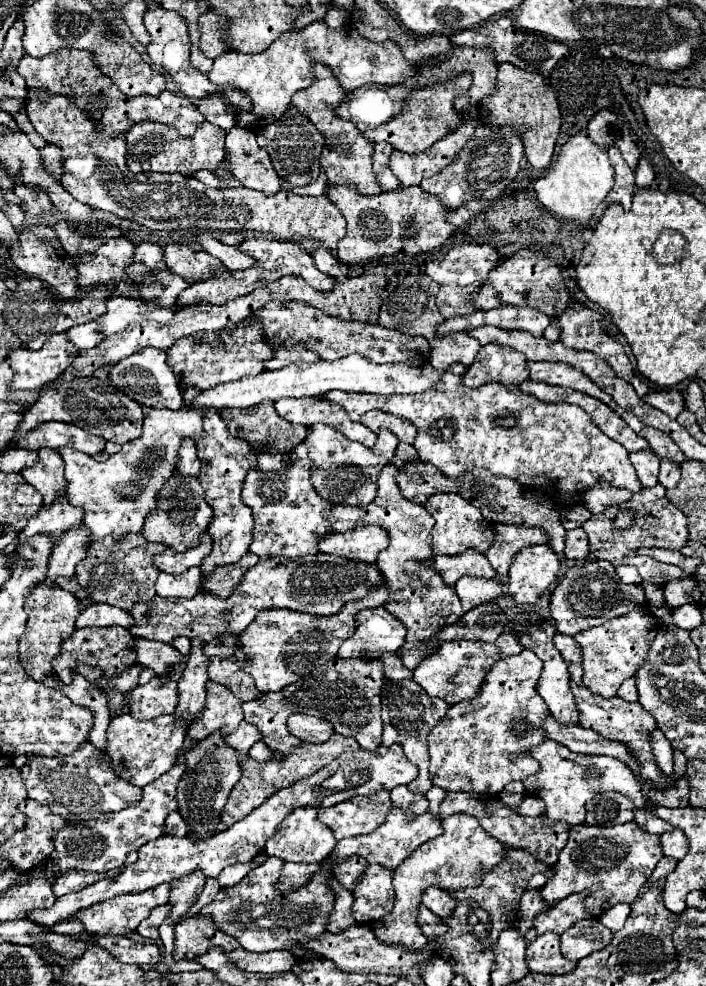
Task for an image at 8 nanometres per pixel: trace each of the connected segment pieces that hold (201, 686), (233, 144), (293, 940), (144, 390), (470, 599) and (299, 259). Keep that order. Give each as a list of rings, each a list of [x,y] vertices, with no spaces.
[[[193,639],[191,641],[191,655],[187,661],[187,667],[183,675],[177,681],[179,689],[179,703],[173,713],[181,713],[181,717],[191,715],[193,721],[201,715],[201,709],[205,707],[205,685],[209,683],[207,675],[207,665],[209,657],[203,653],[203,641]]]
[[[233,127],[225,139],[225,169],[241,181],[243,187],[263,193],[277,193],[281,189],[279,177],[271,165],[265,149],[257,145],[255,133]]]
[[[269,857],[263,865],[255,867],[247,877],[243,877],[233,887],[223,887],[217,897],[205,905],[199,913],[211,917],[213,925],[235,937],[243,949],[247,951],[275,951],[287,949],[295,957],[305,957],[305,949],[299,945],[301,939],[319,937],[327,931],[327,921],[333,911],[333,893],[329,889],[331,867],[323,863],[321,871],[301,889],[297,891],[277,891],[275,883],[281,873],[283,861],[277,857]]]
[[[143,349],[141,353],[135,353],[127,359],[123,359],[121,363],[117,363],[111,373],[109,379],[121,389],[125,391],[125,395],[145,407],[153,407],[153,409],[181,409],[183,405],[183,395],[179,389],[179,379],[173,375],[173,371],[169,369],[167,361],[165,361],[165,353],[159,349]]]
[[[461,577],[455,583],[455,591],[461,599],[463,611],[471,611],[481,603],[493,603],[499,597],[505,597],[505,585],[499,583],[495,577],[491,579],[477,579],[477,577]]]
[[[251,237],[245,239],[239,249],[243,253],[247,253],[249,257],[255,259],[255,265],[243,271],[225,271],[223,275],[213,275],[205,281],[197,281],[191,287],[187,287],[179,297],[183,301],[183,305],[197,305],[197,303],[225,303],[227,299],[237,299],[239,295],[247,295],[249,291],[257,289],[257,287],[265,287],[285,275],[301,275],[313,289],[321,289],[327,291],[333,287],[335,279],[321,273],[315,263],[313,257],[309,255],[309,251],[301,245],[301,243],[291,243],[291,241],[277,241],[277,239],[265,239],[265,237]]]

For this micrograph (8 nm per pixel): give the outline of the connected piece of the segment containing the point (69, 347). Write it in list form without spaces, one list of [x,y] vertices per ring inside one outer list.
[[[67,333],[49,337],[39,351],[11,349],[7,353],[7,361],[15,373],[11,389],[41,389],[41,385],[55,381],[77,355],[79,351]]]

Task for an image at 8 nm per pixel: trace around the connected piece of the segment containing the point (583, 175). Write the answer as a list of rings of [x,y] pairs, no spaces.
[[[587,133],[573,135],[559,151],[555,163],[549,171],[535,181],[535,193],[539,201],[555,215],[577,221],[589,223],[597,205],[605,199],[609,189],[613,187],[613,167],[607,157],[607,149],[597,147],[589,141]]]

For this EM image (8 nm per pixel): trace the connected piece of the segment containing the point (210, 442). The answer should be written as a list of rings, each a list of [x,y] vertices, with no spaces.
[[[215,409],[205,413],[203,429],[205,429],[205,437],[197,441],[195,445],[197,445],[197,457],[201,461],[199,481],[205,489],[205,499],[209,507],[213,509],[213,521],[209,523],[209,529],[207,529],[213,537],[213,551],[203,559],[203,565],[201,565],[203,577],[207,577],[209,573],[213,573],[217,565],[235,563],[249,551],[251,531],[253,531],[253,513],[247,505],[241,503],[241,489],[243,489],[245,473],[257,463],[257,459],[249,443],[229,433],[225,421]]]

